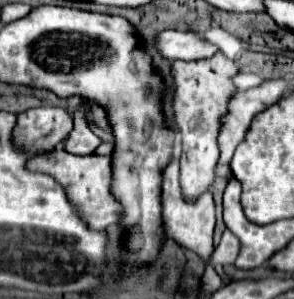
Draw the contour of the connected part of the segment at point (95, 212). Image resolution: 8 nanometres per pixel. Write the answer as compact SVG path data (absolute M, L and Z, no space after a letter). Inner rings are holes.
M51 150L39 154L37 158L31 158L31 162L27 162L27 168L33 172L43 172L43 174L51 174L65 190L69 202L75 206L77 214L81 216L81 220L91 228L91 230L105 230L111 224L119 224L121 218L121 206L119 202L113 200L111 192L109 192L109 184L111 184L111 156L75 156L75 154L67 154L65 150Z

